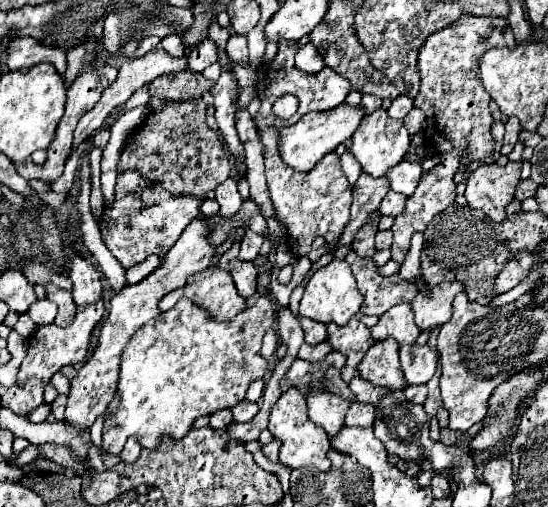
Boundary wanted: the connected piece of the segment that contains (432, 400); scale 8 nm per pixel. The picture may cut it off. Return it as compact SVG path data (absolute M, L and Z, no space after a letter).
M438 362L435 376L433 376L433 378L427 382L427 388L429 388L429 396L427 396L425 404L423 404L423 408L425 408L425 414L427 414L427 418L429 418L429 420L437 418L437 412L439 412L439 408L443 406L443 402L441 402L441 396L439 396L440 377L441 364Z

